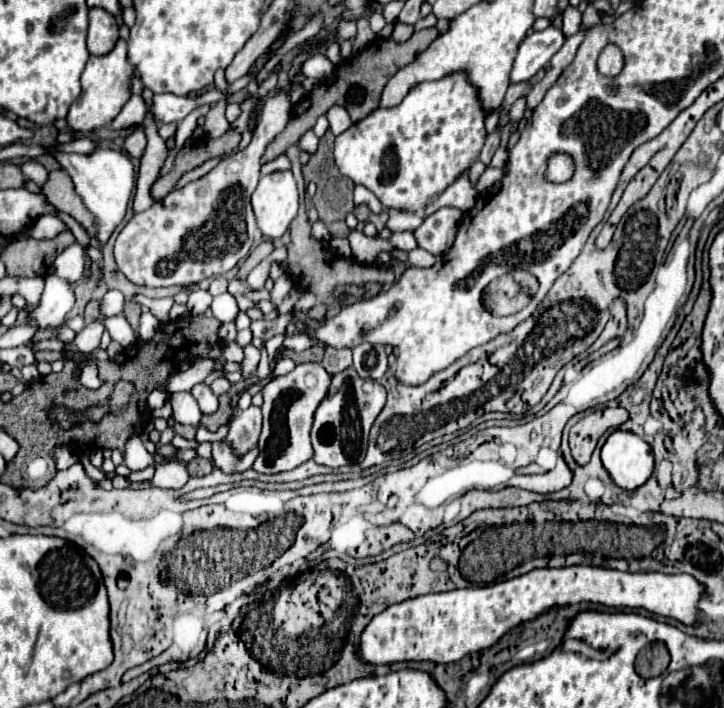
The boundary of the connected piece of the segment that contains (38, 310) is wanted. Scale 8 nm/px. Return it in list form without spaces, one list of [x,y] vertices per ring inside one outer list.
[[[52,274],[46,278],[38,306],[28,312],[28,324],[40,330],[60,330],[60,326],[68,320],[68,314],[74,304],[76,298],[72,284]]]

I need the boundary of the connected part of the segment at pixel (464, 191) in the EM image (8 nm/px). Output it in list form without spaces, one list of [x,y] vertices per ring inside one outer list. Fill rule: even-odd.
[[[462,174],[458,178],[458,182],[454,182],[446,190],[446,194],[442,194],[440,198],[436,198],[432,202],[432,206],[426,210],[426,214],[432,214],[432,212],[436,212],[442,206],[454,206],[454,208],[460,208],[462,212],[468,212],[476,204],[476,198],[478,198],[478,192],[470,186],[468,174]]]

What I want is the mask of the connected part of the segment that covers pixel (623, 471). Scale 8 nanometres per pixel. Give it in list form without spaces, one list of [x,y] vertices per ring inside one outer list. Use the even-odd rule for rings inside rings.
[[[612,432],[606,438],[600,456],[610,478],[624,490],[640,488],[654,470],[650,444],[634,432]]]

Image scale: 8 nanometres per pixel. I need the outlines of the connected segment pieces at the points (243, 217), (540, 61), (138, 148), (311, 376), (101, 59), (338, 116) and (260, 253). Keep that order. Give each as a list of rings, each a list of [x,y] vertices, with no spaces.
[[[282,90],[278,96],[266,102],[264,106],[264,116],[260,114],[260,124],[256,128],[256,134],[250,142],[250,146],[242,152],[230,154],[224,158],[216,168],[212,168],[206,176],[182,186],[180,190],[172,190],[164,200],[152,204],[148,210],[134,214],[124,230],[118,234],[116,244],[114,244],[114,260],[120,268],[120,272],[132,282],[148,288],[160,288],[160,286],[186,286],[200,282],[204,278],[218,276],[216,272],[216,260],[210,256],[212,254],[228,254],[228,270],[234,268],[240,260],[244,260],[250,252],[250,246],[254,242],[256,234],[256,218],[250,206],[250,196],[260,180],[260,158],[264,156],[266,146],[284,130],[290,118],[290,100],[288,100],[288,90]]]
[[[548,26],[542,32],[530,32],[520,44],[514,68],[510,72],[510,84],[532,78],[562,48],[564,40],[564,34],[554,26]]]
[[[141,127],[125,139],[125,151],[134,158],[141,158],[147,144],[146,136]]]
[[[298,364],[290,374],[270,380],[262,388],[264,404],[264,426],[258,440],[260,454],[254,462],[254,470],[262,474],[278,474],[286,470],[294,470],[312,458],[314,450],[310,444],[310,428],[314,420],[314,412],[320,400],[326,396],[332,376],[322,368],[322,364]]]
[[[118,40],[116,46],[104,54],[104,56],[90,56],[84,72],[82,72],[82,94],[80,98],[72,104],[66,120],[76,132],[92,132],[94,128],[108,126],[122,106],[128,102],[132,96],[130,92],[130,80],[134,76],[134,66],[126,60],[126,40]]]
[[[334,104],[334,106],[328,108],[326,118],[328,118],[330,130],[332,130],[334,134],[342,134],[344,130],[348,130],[348,128],[352,126],[352,120],[350,120],[346,108],[344,108],[344,106],[338,106],[338,104]]]
[[[264,240],[262,244],[258,244],[258,246],[252,250],[252,254],[244,260],[244,264],[240,266],[236,278],[246,278],[246,274],[248,274],[258,262],[262,262],[262,258],[266,258],[272,250],[274,250],[274,244],[272,244],[270,240]]]

